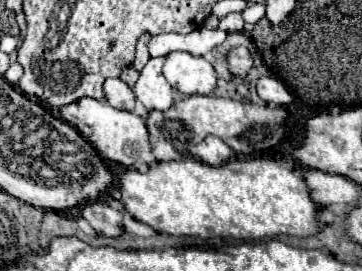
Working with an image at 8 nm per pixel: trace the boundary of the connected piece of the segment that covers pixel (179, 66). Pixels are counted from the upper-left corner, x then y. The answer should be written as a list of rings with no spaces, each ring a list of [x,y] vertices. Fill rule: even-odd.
[[[170,52],[164,64],[164,76],[168,84],[180,94],[210,94],[216,86],[216,72],[204,56],[192,56],[188,52]]]

